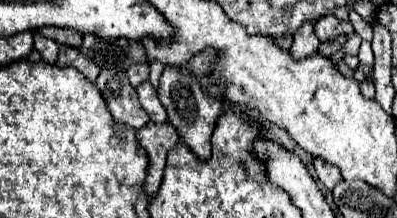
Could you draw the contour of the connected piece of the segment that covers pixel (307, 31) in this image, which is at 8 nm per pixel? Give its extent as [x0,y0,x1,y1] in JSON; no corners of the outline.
[290,22,320,60]

